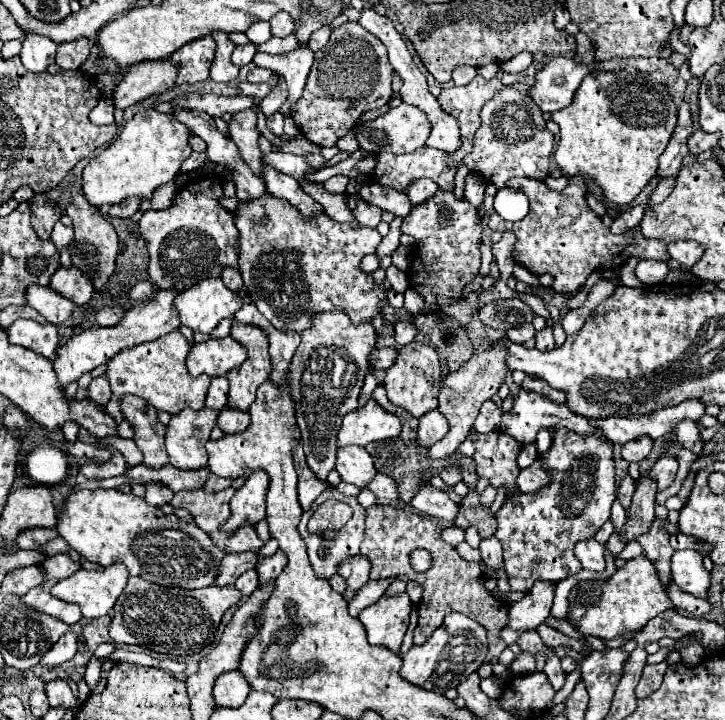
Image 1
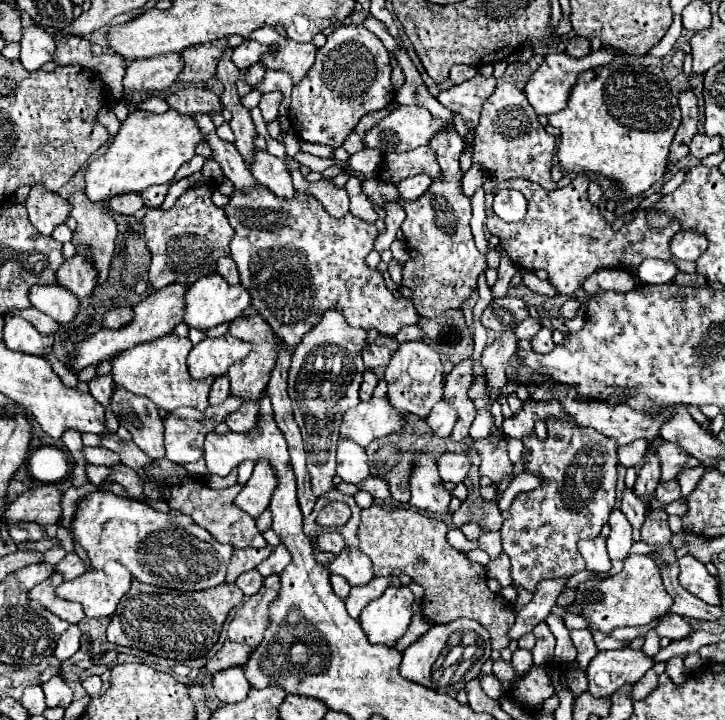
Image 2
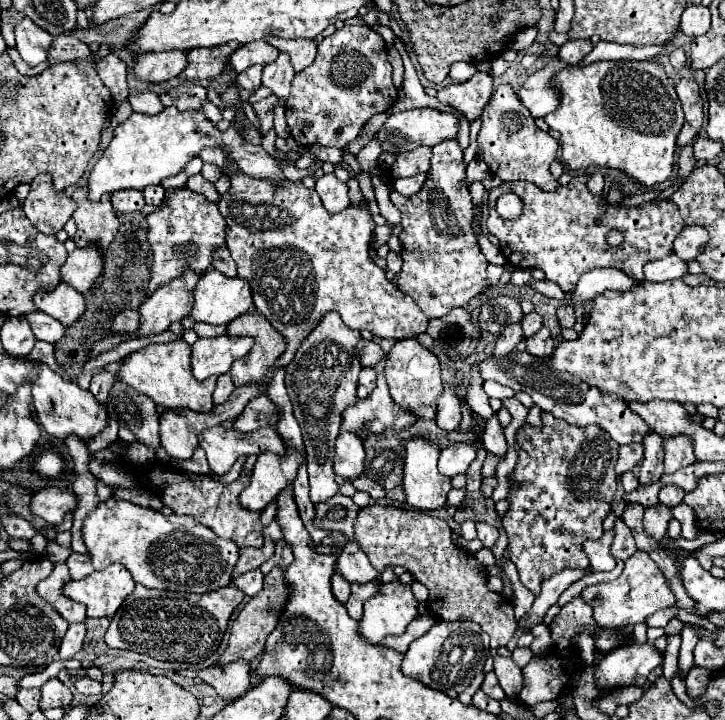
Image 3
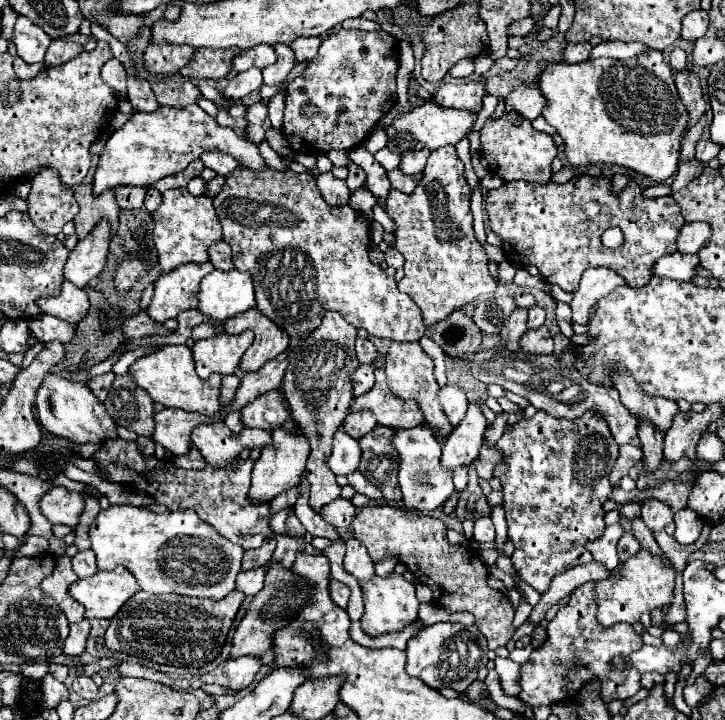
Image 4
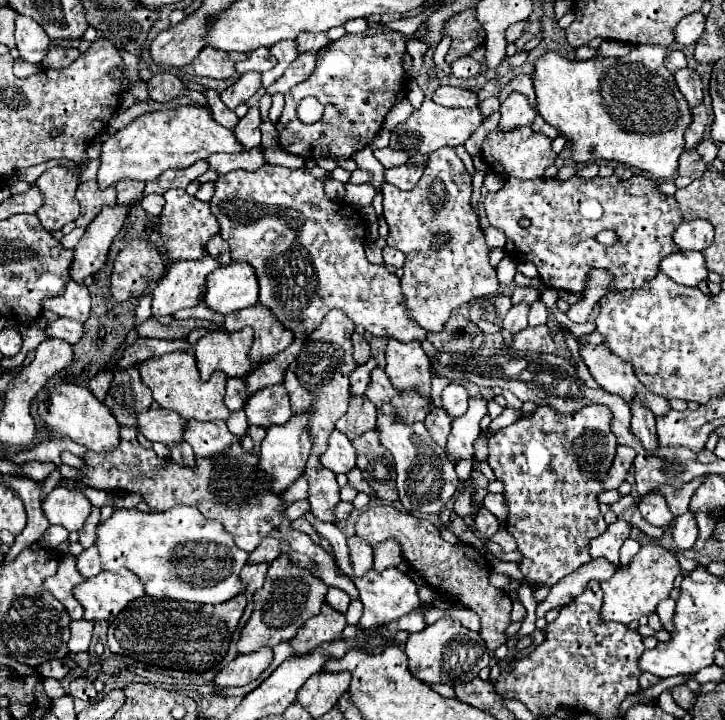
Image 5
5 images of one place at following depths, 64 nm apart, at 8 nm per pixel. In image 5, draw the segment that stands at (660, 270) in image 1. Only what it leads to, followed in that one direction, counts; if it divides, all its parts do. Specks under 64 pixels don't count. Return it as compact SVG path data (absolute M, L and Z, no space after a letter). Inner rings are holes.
M676 252L666 256L660 262L660 272L682 286L698 286L698 282L706 280L708 274L704 256L700 252Z

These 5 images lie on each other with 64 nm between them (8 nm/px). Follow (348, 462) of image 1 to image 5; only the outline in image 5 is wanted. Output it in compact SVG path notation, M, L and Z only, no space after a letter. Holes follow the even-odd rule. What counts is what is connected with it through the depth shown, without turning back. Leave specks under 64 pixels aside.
M334 430L328 440L328 450L322 454L320 462L334 474L348 474L352 468L356 468L356 450L342 432Z

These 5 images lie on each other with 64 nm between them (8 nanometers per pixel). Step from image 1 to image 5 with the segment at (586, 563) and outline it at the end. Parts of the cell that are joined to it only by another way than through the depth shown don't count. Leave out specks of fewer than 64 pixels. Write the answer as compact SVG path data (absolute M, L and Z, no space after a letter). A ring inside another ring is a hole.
M616 520L614 524L608 526L608 530L604 534L600 534L598 538L594 538L590 542L590 556L592 558L606 558L612 564L620 564L618 562L618 550L622 546L622 542L630 536L630 524L626 520Z

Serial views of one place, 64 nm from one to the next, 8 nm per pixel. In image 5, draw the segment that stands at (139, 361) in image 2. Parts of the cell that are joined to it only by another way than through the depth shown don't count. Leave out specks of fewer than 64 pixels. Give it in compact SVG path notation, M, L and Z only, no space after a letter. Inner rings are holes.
M184 350L168 352L158 358L148 358L140 362L138 370L142 382L152 390L152 396L160 406L174 410L184 418L194 418L194 420L226 420L230 416L230 410L222 400L226 388L224 372L215 371L208 382L202 382L192 354Z

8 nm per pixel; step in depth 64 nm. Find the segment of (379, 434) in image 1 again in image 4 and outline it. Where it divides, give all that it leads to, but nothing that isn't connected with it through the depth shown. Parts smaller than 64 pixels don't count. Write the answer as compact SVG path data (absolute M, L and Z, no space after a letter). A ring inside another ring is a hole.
M376 368L374 376L376 376L374 388L368 390L364 396L354 398L354 402L350 404L350 412L360 412L360 408L364 408L376 416L376 422L380 426L390 428L412 428L424 422L424 416L418 410L416 402L412 400L402 402L390 392L382 368Z

